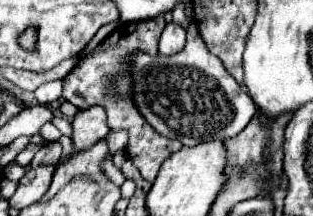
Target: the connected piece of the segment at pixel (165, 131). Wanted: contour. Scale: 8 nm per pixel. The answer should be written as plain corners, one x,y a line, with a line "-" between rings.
195,23
187,27
187,43
179,53
165,57
161,53
149,55
143,51
133,51
125,57
125,61
131,73
131,81
133,81
135,109
159,135
167,139
177,139
183,145
197,145
197,143
213,141
213,139
225,141
241,133
247,127
247,123
253,119
253,115
257,113
257,107
253,105
253,101
249,101
249,95
245,93
245,89
227,73
223,63
213,53
209,53
201,35
197,33

